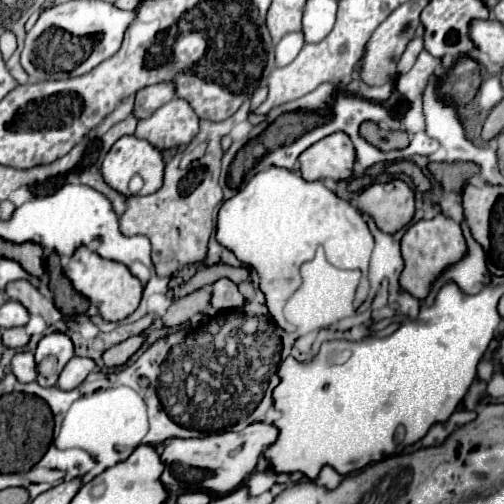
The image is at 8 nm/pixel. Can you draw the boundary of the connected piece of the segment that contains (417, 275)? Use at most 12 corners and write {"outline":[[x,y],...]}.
{"outline":[[438,213],[402,237],[400,285],[426,299],[468,253],[462,229]]}

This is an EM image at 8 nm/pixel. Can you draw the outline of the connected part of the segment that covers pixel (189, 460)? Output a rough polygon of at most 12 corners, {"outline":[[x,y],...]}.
{"outline":[[274,425],[170,439],[162,483],[230,493],[276,441]]}

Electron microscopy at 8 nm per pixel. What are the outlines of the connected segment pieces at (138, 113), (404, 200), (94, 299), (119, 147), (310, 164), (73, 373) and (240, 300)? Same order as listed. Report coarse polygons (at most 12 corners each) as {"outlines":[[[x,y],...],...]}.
{"outlines":[[[170,83],[144,87],[136,93],[134,113],[148,119],[158,107],[174,99]],[[398,179],[370,185],[358,197],[384,233],[406,227],[414,189]],[[80,247],[66,275],[106,321],[138,309],[142,281]],[[134,135],[120,137],[102,161],[104,181],[124,197],[132,175],[140,195],[164,181],[162,153]],[[346,133],[308,147],[300,173],[308,181],[346,181],[356,149]],[[72,357],[60,373],[62,391],[76,389],[96,363],[86,357]],[[230,279],[212,285],[216,311],[242,309],[246,299]]]}

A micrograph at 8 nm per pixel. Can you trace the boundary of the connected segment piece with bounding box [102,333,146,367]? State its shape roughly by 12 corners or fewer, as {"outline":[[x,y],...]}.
{"outline":[[146,335],[128,337],[104,351],[106,367],[122,367],[142,347]]}

